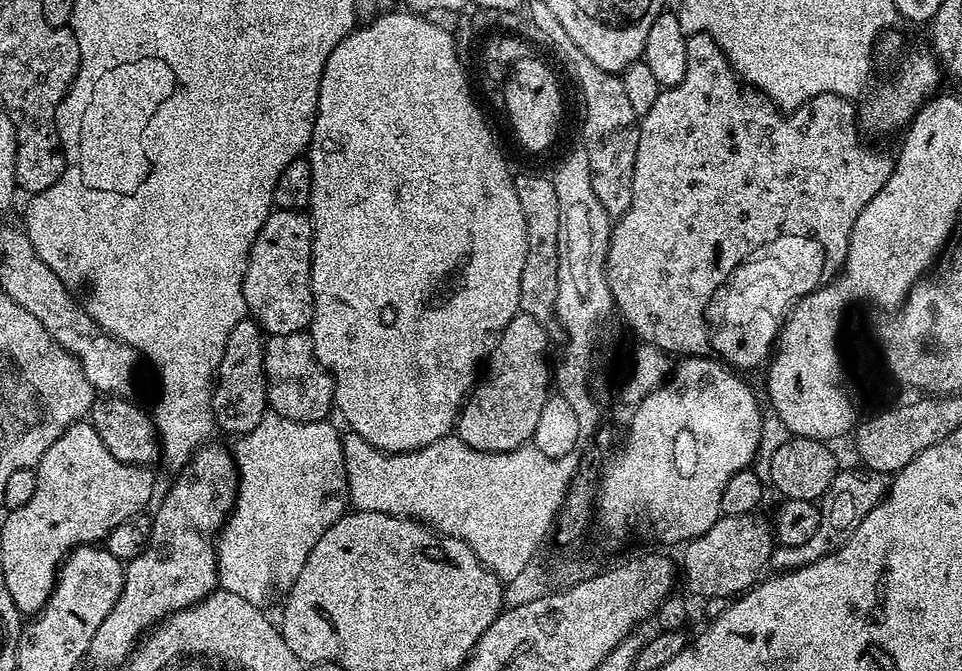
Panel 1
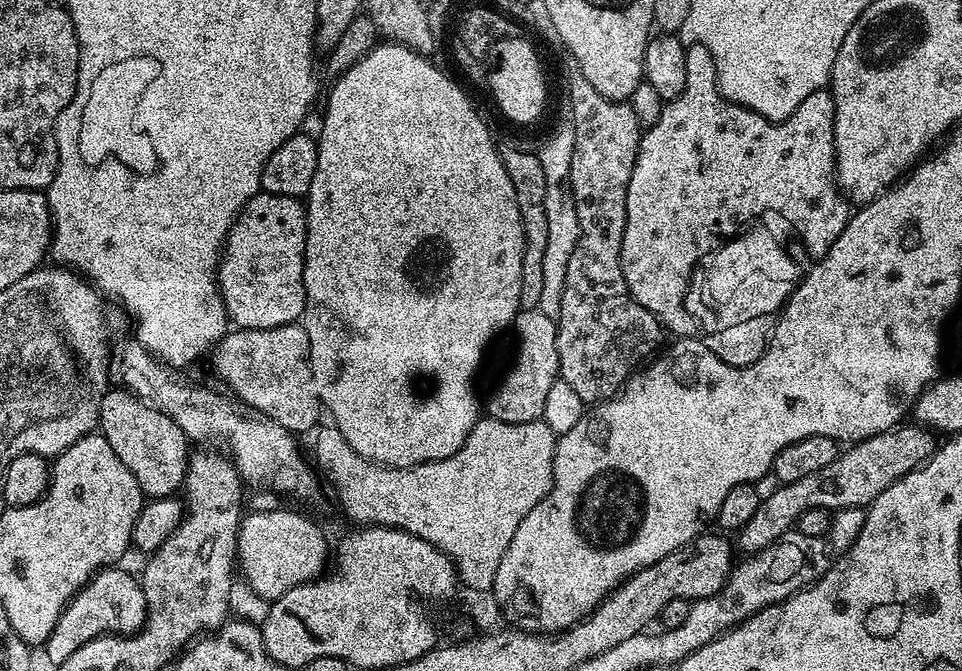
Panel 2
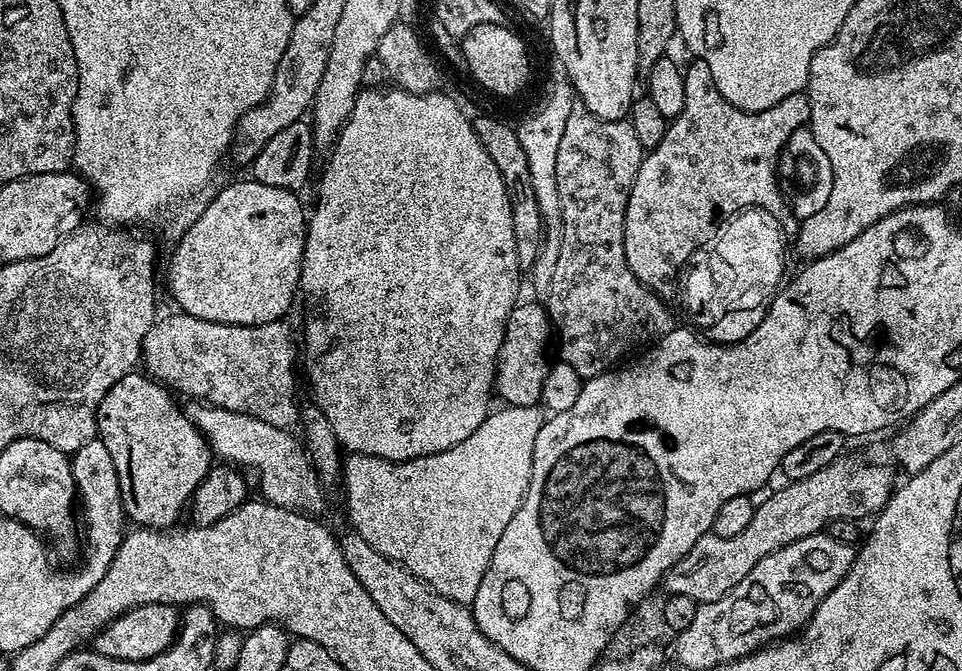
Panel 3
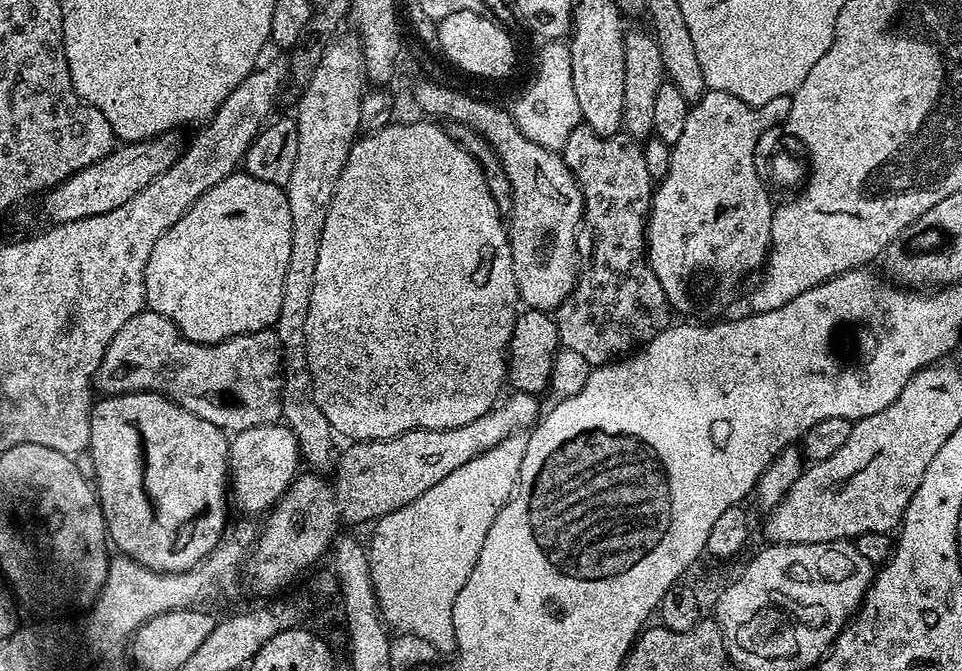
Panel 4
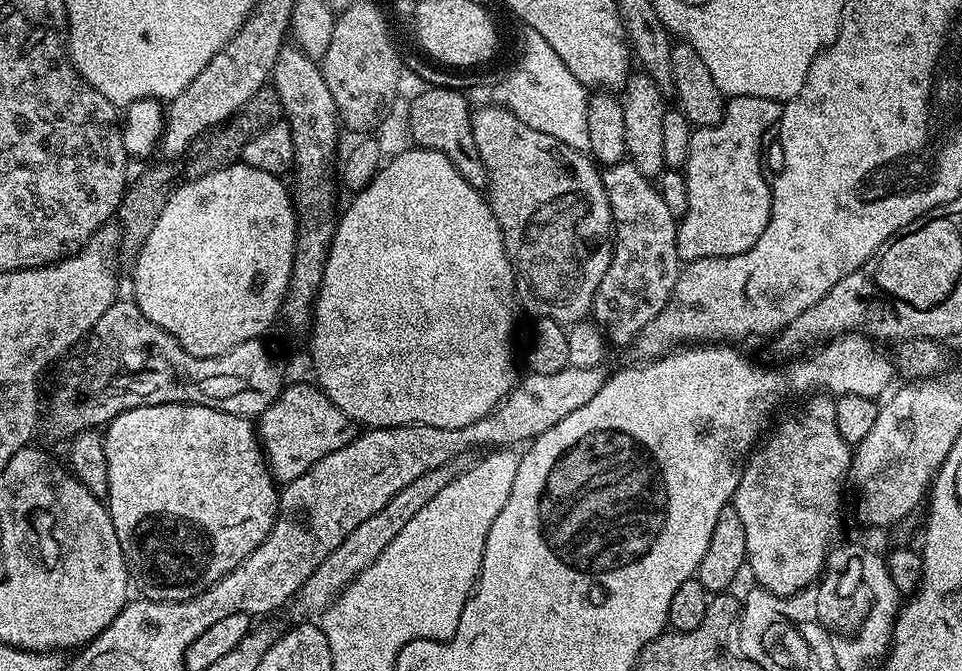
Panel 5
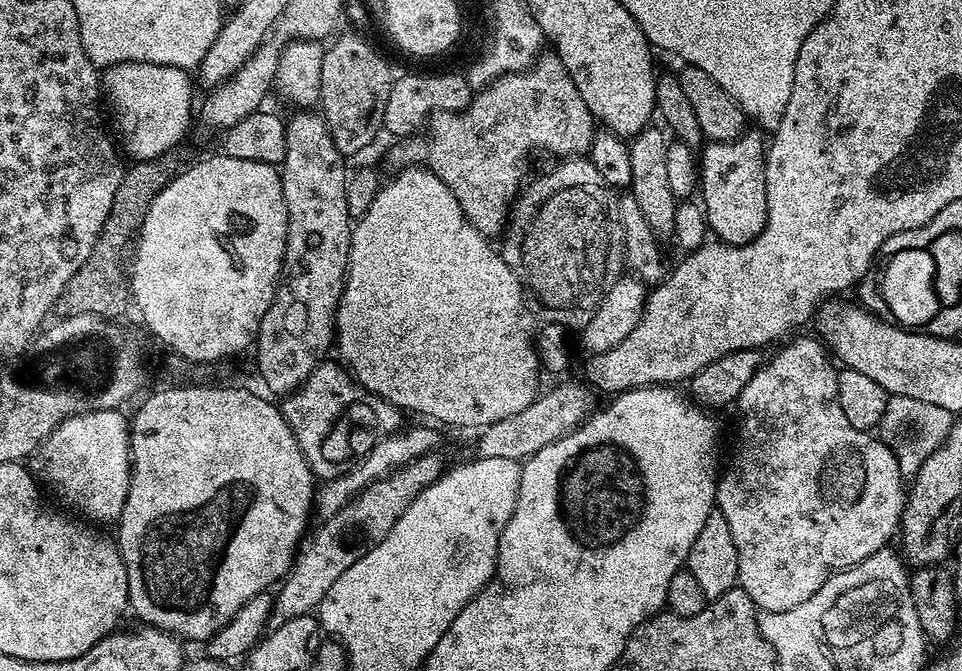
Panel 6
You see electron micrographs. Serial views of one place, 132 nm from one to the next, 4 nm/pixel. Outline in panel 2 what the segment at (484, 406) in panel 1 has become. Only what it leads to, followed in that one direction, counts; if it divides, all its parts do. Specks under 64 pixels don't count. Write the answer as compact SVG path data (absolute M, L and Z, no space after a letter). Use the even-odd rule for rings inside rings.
M539 307L525 308L516 313L510 325L516 335L516 353L512 365L504 372L496 393L488 400L487 415L502 422L530 422L541 419L546 406L546 394L558 378L558 354L556 353L556 322L553 317L541 312Z

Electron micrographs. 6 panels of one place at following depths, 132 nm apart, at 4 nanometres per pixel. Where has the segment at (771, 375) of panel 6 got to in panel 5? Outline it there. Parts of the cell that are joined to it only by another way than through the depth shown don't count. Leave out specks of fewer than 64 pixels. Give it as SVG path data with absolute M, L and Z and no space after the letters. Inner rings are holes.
M816 394L805 400L808 401L804 408L786 417L776 429L773 427L767 433L768 441L766 436L745 460L744 473L730 501L730 506L738 510L742 526L746 526L747 571L752 571L756 579L753 581L759 587L775 596L801 592L823 572L830 545L837 539L836 531L840 528L840 483L843 480L845 483L852 463L853 449L838 434L835 399L828 394Z

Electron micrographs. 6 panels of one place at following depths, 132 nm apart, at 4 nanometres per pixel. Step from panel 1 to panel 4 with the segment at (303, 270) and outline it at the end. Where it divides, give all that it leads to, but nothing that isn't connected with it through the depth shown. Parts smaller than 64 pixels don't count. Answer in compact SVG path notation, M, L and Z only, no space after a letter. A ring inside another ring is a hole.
M237 170L218 182L218 186L206 190L206 194L202 194L202 198L198 198L198 202L194 202L190 210L186 210L186 214L182 214L182 218L178 218L178 222L174 222L174 226L170 226L170 230L166 230L162 238L158 238L158 242L154 242L154 250L150 250L150 262L146 262L144 271L147 307L174 322L181 334L199 344L220 344L235 336L271 329L278 318L278 310L282 310L282 286L286 283L286 265L290 262L291 245L292 215L287 191L279 184L262 182L243 170Z

